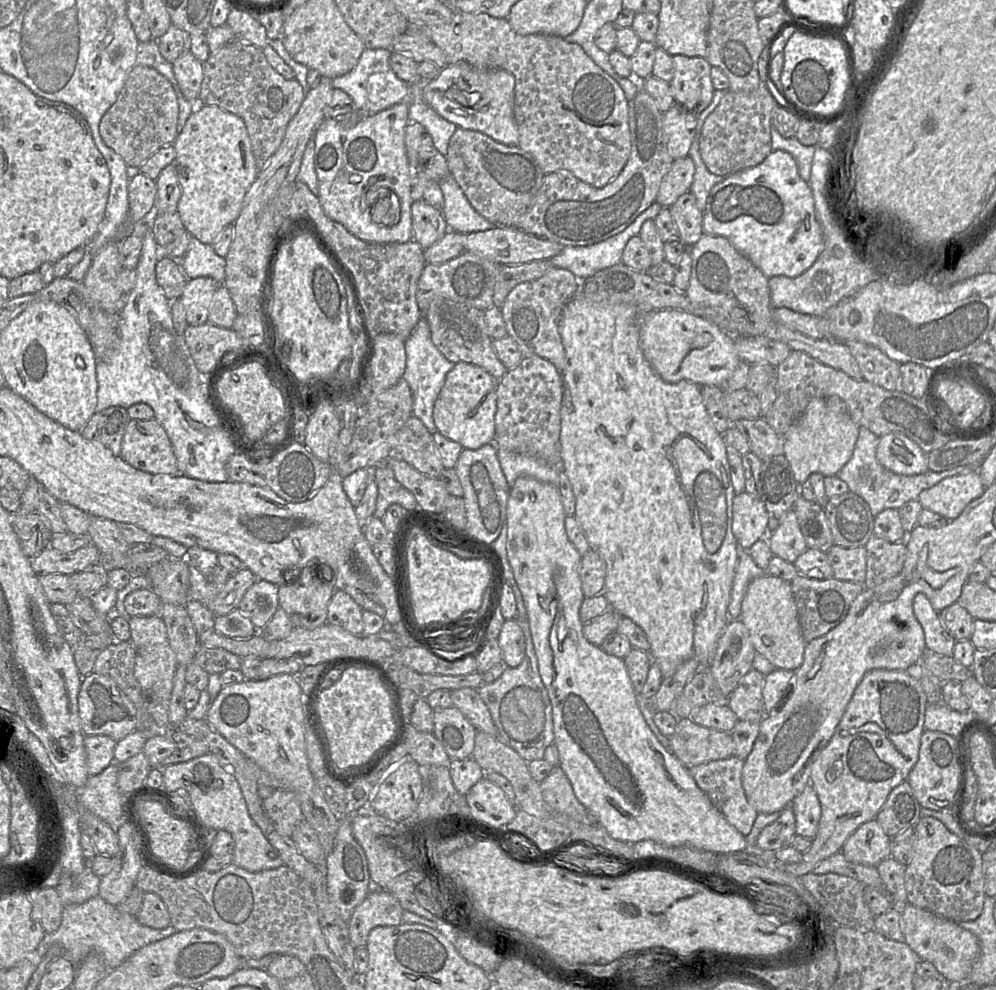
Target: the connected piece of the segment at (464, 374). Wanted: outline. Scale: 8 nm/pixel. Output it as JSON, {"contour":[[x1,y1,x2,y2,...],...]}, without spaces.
{"contour":[[458,362,446,374,444,385,433,407,433,421,444,437,459,443,464,449,477,450,494,442,497,382,482,368]]}

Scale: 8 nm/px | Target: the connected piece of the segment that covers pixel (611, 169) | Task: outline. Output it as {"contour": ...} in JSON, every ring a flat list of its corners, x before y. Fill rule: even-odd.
{"contour":[[455,11,449,23,441,25,412,25,410,31,421,31,426,34,433,43,438,46,445,54,447,64,451,65,459,61,465,61,470,65,480,69,503,69,510,72,515,78,514,89,514,119,519,132,518,147,530,153,536,160,542,172,546,175,555,171,569,171,581,181,589,185,602,188,618,177,625,167,631,152,631,136,629,130,628,109,629,101,619,84,605,71,598,67,584,50,575,43,569,43,558,36,530,34,520,35,510,26,506,18,492,17,486,13,468,13]]}

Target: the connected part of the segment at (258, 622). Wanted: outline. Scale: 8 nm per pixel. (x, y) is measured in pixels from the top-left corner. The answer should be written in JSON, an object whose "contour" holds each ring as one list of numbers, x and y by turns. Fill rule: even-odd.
{"contour":[[258,579,244,594,238,610,261,630,279,607,279,585]]}

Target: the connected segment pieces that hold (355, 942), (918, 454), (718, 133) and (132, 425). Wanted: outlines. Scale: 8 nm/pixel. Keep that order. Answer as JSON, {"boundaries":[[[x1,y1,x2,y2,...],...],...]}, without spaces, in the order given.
{"boundaries":[[[372,889,354,909,348,922,349,938,354,949,366,946,372,929,400,925,403,911,397,899,387,890]],[[899,432,880,437,876,457,887,470,900,475,923,474,929,470,927,453]],[[761,85,753,92,728,91,705,120,699,151,707,169,714,175,727,177,755,167,772,152,771,116,773,109,779,105,768,90]],[[130,419,120,456,132,467,152,474,179,474,164,427,155,419]]]}

